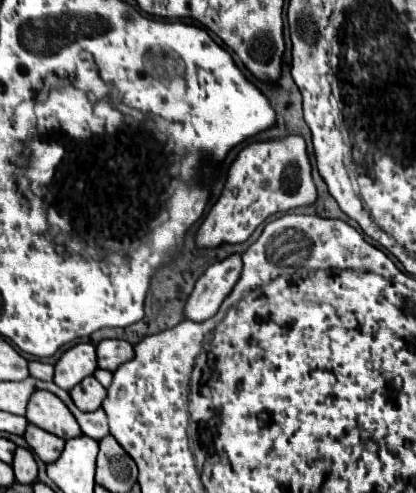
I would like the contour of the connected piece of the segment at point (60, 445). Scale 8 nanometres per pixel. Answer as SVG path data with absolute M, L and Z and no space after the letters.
M28 425L26 433L24 433L24 439L28 443L28 447L44 461L44 463L52 463L60 457L62 449L64 449L64 439L36 427L36 425Z

